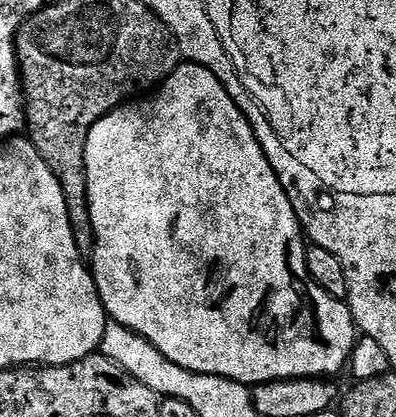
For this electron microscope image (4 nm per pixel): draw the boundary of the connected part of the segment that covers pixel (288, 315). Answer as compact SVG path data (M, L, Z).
M180 63L150 95L128 100L111 109L89 131L84 149L88 211L92 235L95 236L89 268L108 318L141 334L146 341L153 343L153 347L157 347L157 351L161 351L161 355L165 355L165 359L169 359L169 363L177 363L177 367L185 367L185 371L217 375L248 387L275 380L327 379L331 377L330 373L339 373L342 369L344 372L357 340L357 326L351 317L351 308L336 297L328 297L307 276L304 234L266 159L254 127L237 107L229 91L225 91L221 79L217 79L213 71L190 63Z

